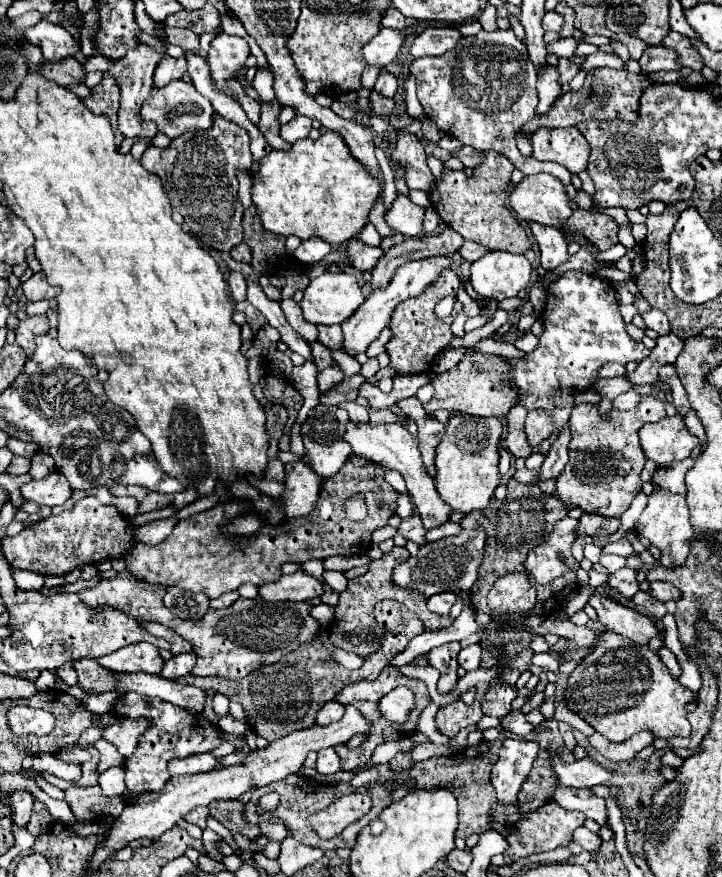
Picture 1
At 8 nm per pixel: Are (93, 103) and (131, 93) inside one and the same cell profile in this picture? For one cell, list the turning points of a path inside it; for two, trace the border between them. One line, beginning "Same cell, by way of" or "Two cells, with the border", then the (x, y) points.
Two cells, with the border (103, 73), (111, 74), (119, 84), (121, 100), (117, 115), (121, 135), (124, 135), (125, 138)

